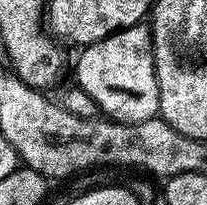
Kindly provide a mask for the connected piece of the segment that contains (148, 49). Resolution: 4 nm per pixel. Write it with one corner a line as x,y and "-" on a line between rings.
146,23
129,25
85,46
78,57
77,88
83,89
107,118
124,125
138,125
159,116
158,80
154,70
154,43

